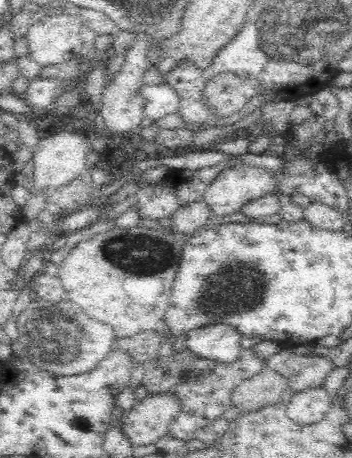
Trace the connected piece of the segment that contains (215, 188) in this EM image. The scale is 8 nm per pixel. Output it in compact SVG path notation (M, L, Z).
M235 165L220 171L203 192L203 200L210 207L211 215L231 215L255 199L274 195L277 189L277 179L269 170Z

